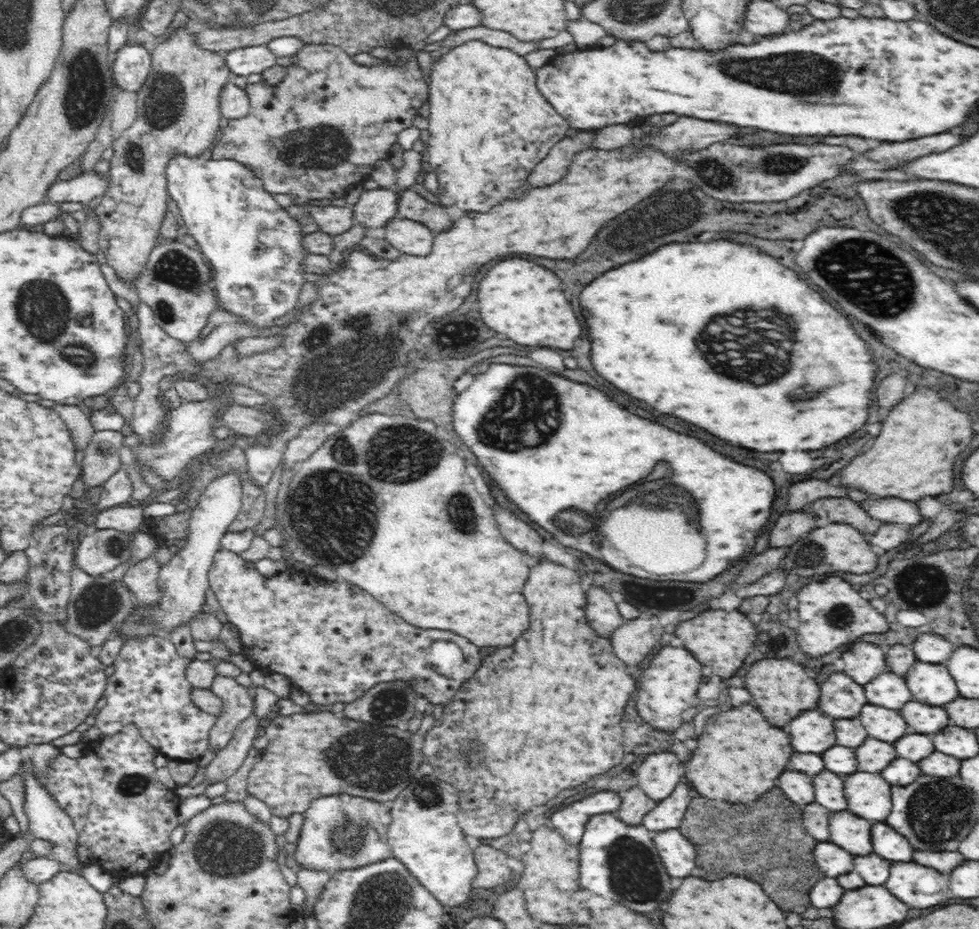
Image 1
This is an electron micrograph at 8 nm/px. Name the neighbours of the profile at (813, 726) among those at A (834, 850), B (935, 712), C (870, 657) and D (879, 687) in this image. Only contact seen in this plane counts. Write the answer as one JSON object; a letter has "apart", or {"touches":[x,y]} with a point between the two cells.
{"A":"apart","B":"apart","C":"apart","D":"apart"}

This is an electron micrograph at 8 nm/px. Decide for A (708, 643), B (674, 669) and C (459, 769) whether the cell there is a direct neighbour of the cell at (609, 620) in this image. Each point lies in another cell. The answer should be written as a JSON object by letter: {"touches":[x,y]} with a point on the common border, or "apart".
{"A":"apart","B":"apart","C":{"touches":[588,621]}}

